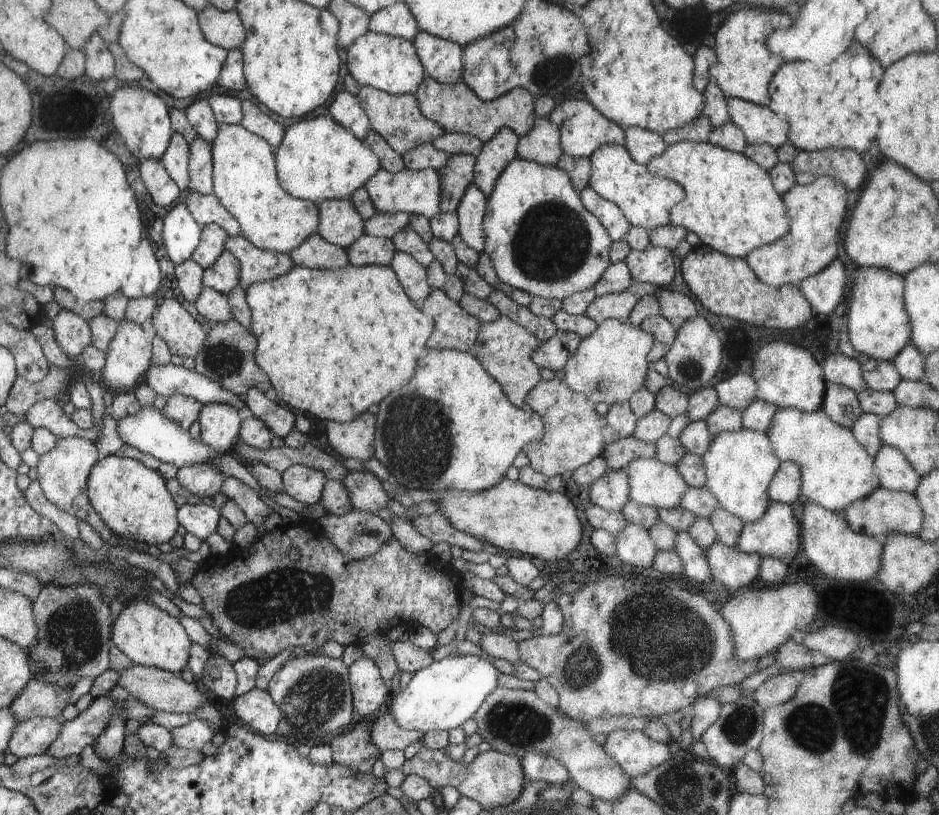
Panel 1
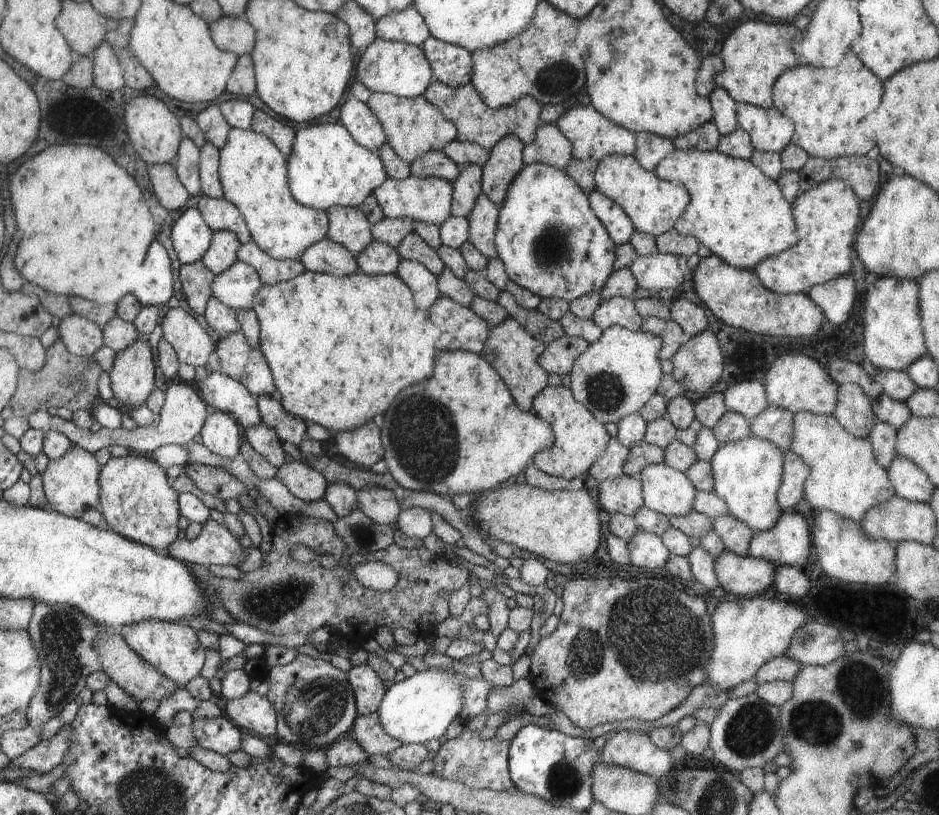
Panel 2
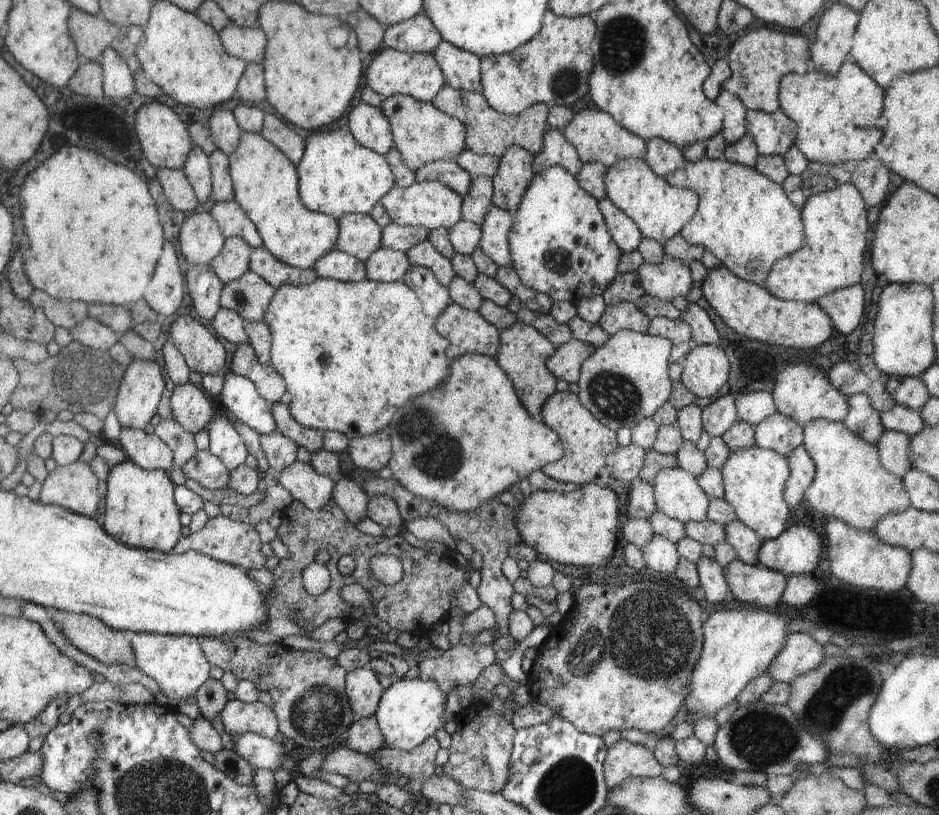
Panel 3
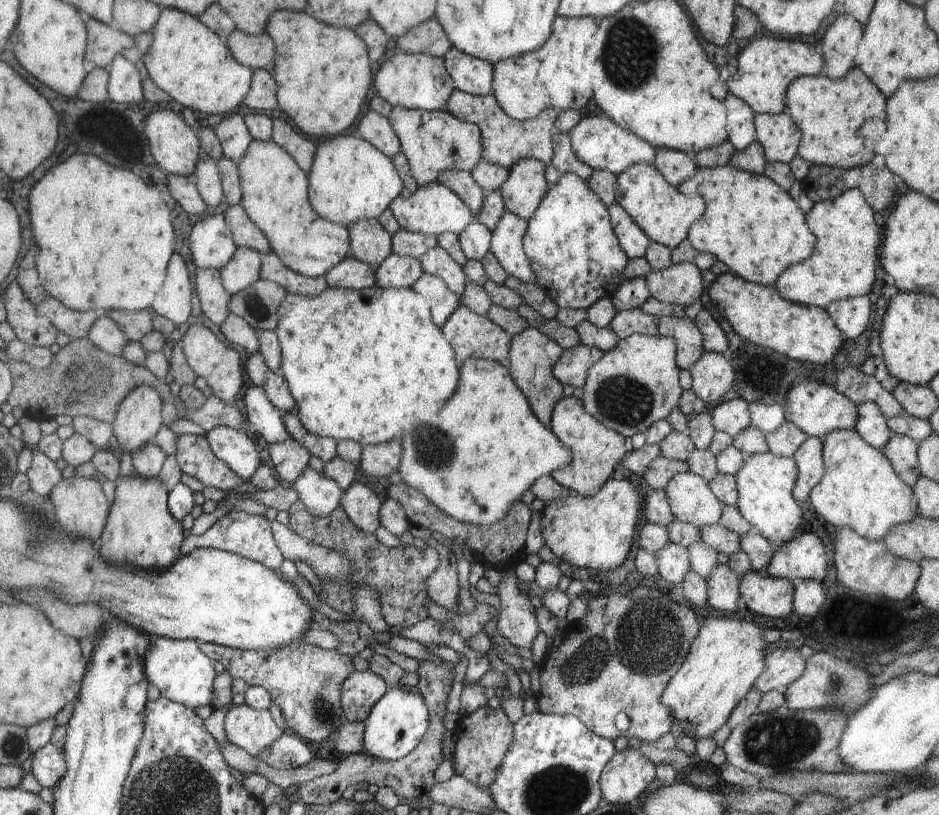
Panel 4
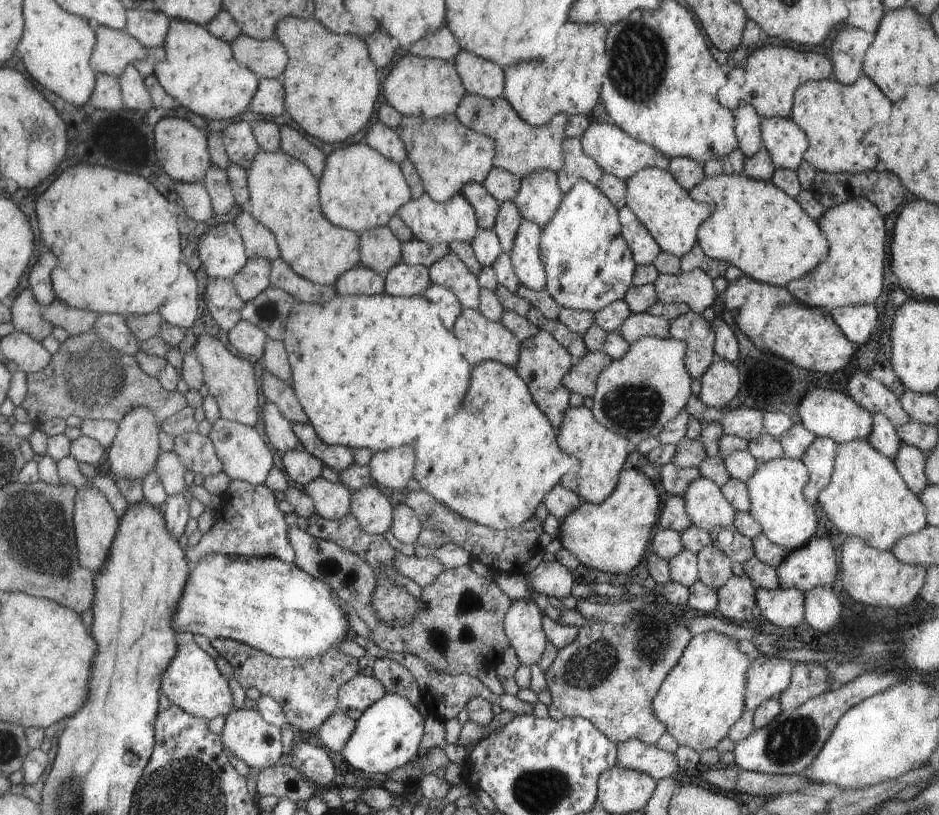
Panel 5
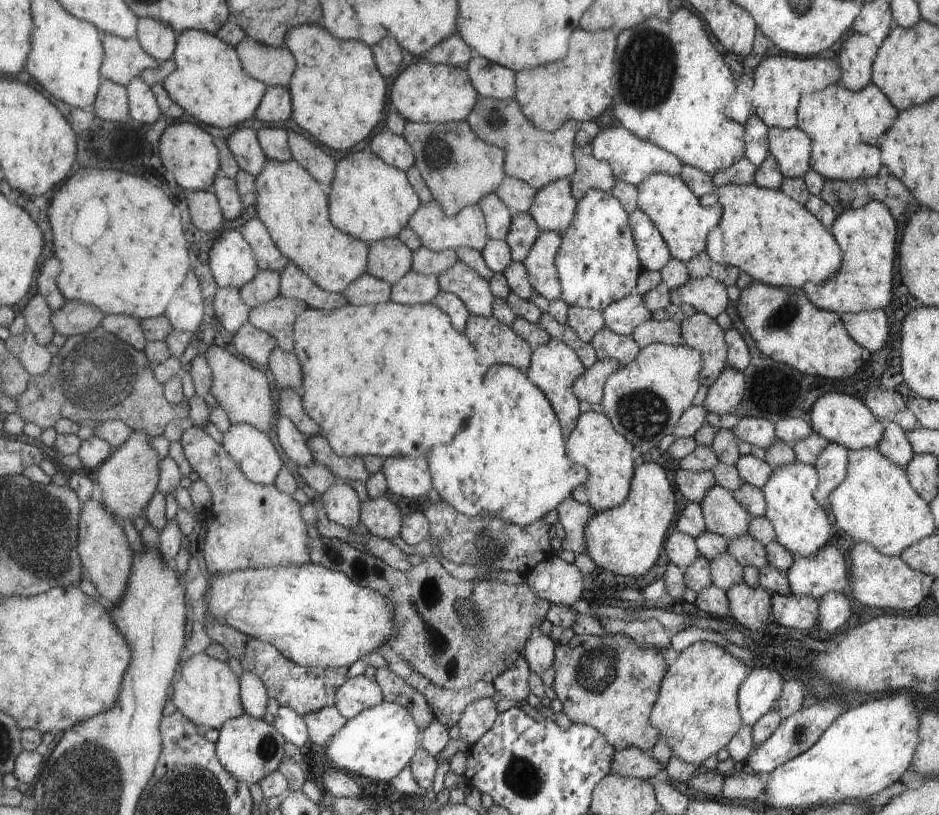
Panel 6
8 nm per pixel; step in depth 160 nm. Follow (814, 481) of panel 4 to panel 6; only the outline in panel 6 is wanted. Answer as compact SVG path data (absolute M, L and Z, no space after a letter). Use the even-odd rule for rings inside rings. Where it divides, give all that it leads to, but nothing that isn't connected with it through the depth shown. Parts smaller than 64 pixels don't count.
M829 443L813 464L818 470L819 486L815 490L816 499L826 500L847 478L850 466L850 450L838 443Z

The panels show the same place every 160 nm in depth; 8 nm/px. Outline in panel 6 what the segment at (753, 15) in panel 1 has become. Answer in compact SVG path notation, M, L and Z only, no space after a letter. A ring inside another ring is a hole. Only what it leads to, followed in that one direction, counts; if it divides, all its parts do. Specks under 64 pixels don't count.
M773 53L763 57L751 74L744 74L739 80L735 97L731 98L727 114L742 120L750 115L759 116L767 127L789 129L798 125L798 108L804 95L840 82L842 70L832 60L824 58L786 56Z

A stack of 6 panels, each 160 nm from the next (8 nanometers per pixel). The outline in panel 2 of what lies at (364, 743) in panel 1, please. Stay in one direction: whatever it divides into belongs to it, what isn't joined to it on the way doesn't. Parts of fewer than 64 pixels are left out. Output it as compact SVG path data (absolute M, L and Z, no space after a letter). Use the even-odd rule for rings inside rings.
M346 735L333 742L332 746L326 748L327 761L330 766L357 767L368 762L367 750L359 743L359 740L352 735Z

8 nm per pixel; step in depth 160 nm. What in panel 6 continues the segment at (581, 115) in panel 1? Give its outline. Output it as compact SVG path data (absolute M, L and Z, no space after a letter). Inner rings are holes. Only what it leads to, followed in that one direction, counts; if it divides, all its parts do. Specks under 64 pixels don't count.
M624 126L604 129L590 143L591 150L597 159L611 163L618 180L633 184L634 186L642 184L644 180L654 173L666 173L678 177L684 170L684 162L678 156L665 151L654 143L648 142L646 139L641 139Z

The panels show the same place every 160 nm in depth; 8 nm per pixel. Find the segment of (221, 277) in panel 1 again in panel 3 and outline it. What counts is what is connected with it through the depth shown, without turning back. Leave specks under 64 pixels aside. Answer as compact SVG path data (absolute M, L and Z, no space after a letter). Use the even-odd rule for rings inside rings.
M248 269L244 276L224 283L221 294L222 308L236 311L247 321L262 321L276 287Z

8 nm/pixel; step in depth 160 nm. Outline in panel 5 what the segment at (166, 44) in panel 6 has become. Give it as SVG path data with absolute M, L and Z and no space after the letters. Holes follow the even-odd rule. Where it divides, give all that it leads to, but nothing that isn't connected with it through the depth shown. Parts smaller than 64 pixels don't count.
M128 10L127 25L124 28L128 34L139 39L148 49L164 46L167 32L170 30L171 18L162 12L142 12Z

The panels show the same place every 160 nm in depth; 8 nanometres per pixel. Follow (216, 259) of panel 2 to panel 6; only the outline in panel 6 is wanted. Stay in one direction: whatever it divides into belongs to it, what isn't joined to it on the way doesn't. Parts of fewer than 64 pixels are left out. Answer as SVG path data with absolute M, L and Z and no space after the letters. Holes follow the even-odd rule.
M259 269L257 276L239 288L239 291L250 308L257 307L280 296L281 282L279 271Z

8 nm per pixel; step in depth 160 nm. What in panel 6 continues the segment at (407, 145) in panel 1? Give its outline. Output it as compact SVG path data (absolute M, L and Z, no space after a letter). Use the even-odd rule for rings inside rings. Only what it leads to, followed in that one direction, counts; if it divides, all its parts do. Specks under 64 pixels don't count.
M466 120L444 124L407 121L402 135L415 151L414 168L418 168L432 198L448 215L457 215L487 194L496 193L506 177L504 150L476 137Z

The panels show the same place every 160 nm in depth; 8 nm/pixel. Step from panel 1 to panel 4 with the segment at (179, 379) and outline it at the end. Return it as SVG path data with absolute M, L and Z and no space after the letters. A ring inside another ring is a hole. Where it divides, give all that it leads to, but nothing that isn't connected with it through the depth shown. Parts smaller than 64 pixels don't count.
M249 386L242 405L251 430L258 432L266 442L280 442L290 437L283 423L283 412L267 399L262 387Z

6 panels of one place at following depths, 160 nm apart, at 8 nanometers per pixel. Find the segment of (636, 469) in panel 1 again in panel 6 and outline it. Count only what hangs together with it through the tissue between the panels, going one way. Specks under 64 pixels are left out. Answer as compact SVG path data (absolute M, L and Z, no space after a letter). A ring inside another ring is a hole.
M714 486L700 503L706 531L725 537L748 533L753 516L736 500L734 492Z

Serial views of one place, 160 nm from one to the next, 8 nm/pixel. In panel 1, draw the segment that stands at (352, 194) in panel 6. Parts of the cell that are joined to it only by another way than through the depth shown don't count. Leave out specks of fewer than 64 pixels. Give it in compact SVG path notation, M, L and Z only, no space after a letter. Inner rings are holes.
M331 115L294 122L285 128L275 150L277 173L284 189L298 199L317 204L350 198L382 168L379 155Z

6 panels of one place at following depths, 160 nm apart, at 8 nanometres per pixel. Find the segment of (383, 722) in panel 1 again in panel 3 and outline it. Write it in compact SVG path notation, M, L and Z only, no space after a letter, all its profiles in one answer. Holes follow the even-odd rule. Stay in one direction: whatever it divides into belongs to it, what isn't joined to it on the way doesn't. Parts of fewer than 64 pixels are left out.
M375 715L362 717L353 722L345 734L346 746L353 751L372 756L385 746L385 738L379 729Z

